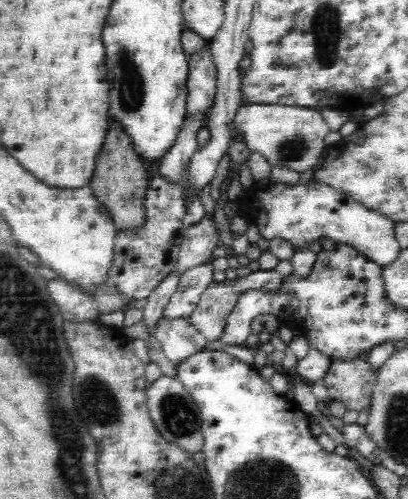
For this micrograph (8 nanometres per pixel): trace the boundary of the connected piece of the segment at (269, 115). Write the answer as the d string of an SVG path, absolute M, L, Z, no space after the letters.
M242 104L229 125L229 141L243 140L250 153L265 157L271 169L283 167L305 173L314 170L319 163L326 144L323 141L330 130L321 112L295 105Z

